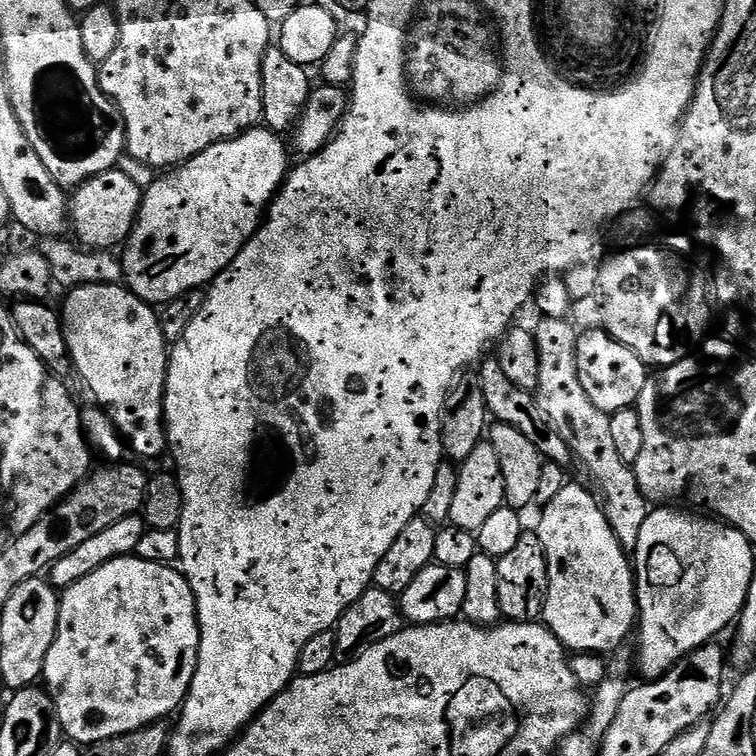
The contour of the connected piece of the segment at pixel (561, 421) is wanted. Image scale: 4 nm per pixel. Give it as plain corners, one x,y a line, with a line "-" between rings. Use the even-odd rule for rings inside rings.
543,317
538,322
534,328
539,348
538,386
534,393
538,406
542,414
546,414
550,426
558,430
560,440
574,460
592,475
593,482
600,487
604,514
618,542
625,552
635,553
642,524
646,522
650,511
650,501
640,492
635,471
626,462
622,462
622,458
618,458
618,449
614,447
610,431
611,415
598,410
598,406
590,402
578,378
576,350
579,331
569,319

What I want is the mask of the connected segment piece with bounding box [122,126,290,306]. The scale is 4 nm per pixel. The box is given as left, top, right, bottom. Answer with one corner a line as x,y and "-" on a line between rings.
267,126
251,128
249,132
244,132
242,135
235,136
229,140
223,140
214,146
210,146
206,150
202,150
202,154
198,154
192,160
187,160
185,164
157,175
154,186
143,189
140,214
136,218
136,224
132,227
132,235
128,237
122,248
122,251
124,251
124,254
122,253
123,279
126,281
127,287
131,288
133,294
136,295
139,300
145,300
147,304
153,306
163,306
167,304
168,301
178,298
190,290
204,288
211,284
220,271
226,266
230,266
230,262
234,262
236,255
248,244
248,239
260,228
269,204
276,199
276,193
280,191
280,187
284,185
284,181
288,179
290,171
288,152
290,156
290,148
285,141
284,145
276,136
279,135

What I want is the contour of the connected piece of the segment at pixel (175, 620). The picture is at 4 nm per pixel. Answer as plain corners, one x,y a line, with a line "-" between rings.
133,554
106,562
106,566
94,570
94,574
86,574
86,578
74,582
74,586
63,589
60,596
58,630
56,631
54,642
44,659
42,680
46,685
48,695
51,696
54,706
58,710
61,733
71,743
77,746
87,746
94,742
102,742
115,736
121,736
122,734
130,734
134,730
146,727
147,724
163,721
168,718
164,716
170,715
172,711
173,715
188,697
188,688
191,686
192,679
196,673
199,649
200,623
196,617
196,599
192,593
192,587
189,586
188,580
184,577
183,571
167,564
146,562

